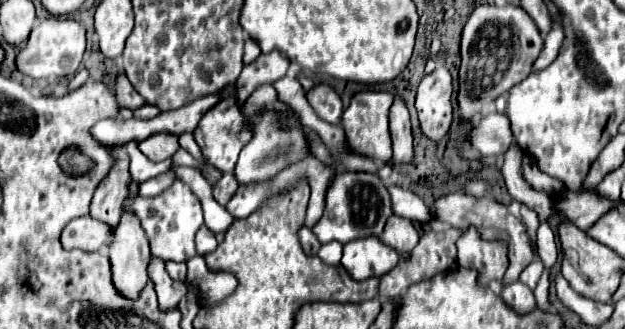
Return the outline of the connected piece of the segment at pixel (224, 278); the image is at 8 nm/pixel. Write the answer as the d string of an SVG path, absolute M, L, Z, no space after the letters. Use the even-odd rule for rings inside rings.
M195 255L187 261L189 273L187 273L187 287L197 293L199 299L205 299L205 307L211 309L219 305L223 299L231 297L239 285L237 277L233 273L225 271L211 271L205 265L205 259L201 255Z

